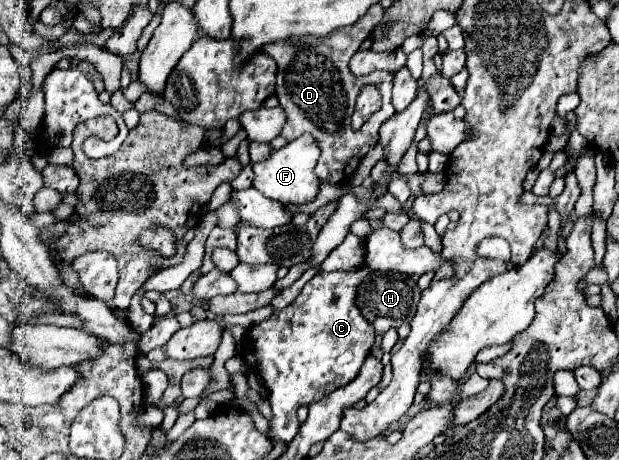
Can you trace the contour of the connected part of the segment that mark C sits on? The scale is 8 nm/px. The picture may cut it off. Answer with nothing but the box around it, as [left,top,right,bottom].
[244,268,376,444]

